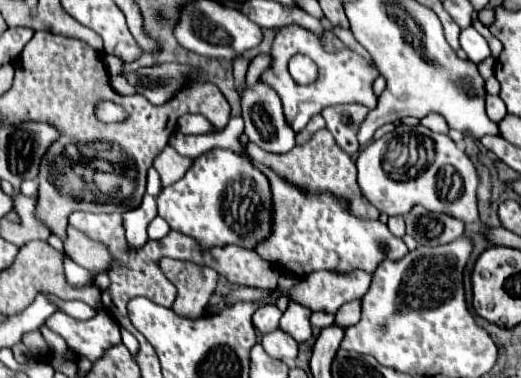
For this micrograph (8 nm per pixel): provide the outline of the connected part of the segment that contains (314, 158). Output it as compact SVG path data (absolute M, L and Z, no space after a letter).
M322 128L316 134L312 134L312 138L304 144L294 146L290 152L286 154L274 154L261 150L261 148L252 142L247 144L246 150L255 160L264 162L266 166L272 166L272 170L276 170L278 174L282 174L288 182L292 180L292 184L300 186L302 190L312 188L312 192L322 192L322 190L330 190L332 194L336 194L338 198L344 198L350 202L350 210L358 216L358 218L370 218L376 220L380 216L380 212L362 196L358 180L356 180L356 164L352 162L352 158L336 144L334 136Z

